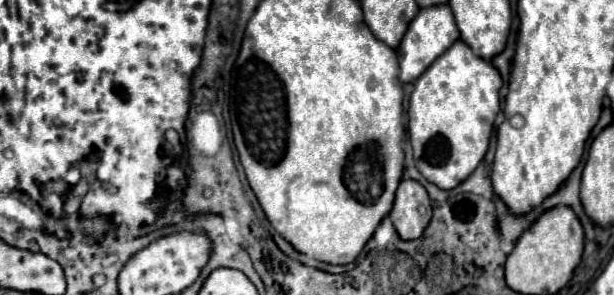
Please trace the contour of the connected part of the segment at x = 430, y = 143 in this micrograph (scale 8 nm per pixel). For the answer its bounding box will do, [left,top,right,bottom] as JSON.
[409,39,503,189]

